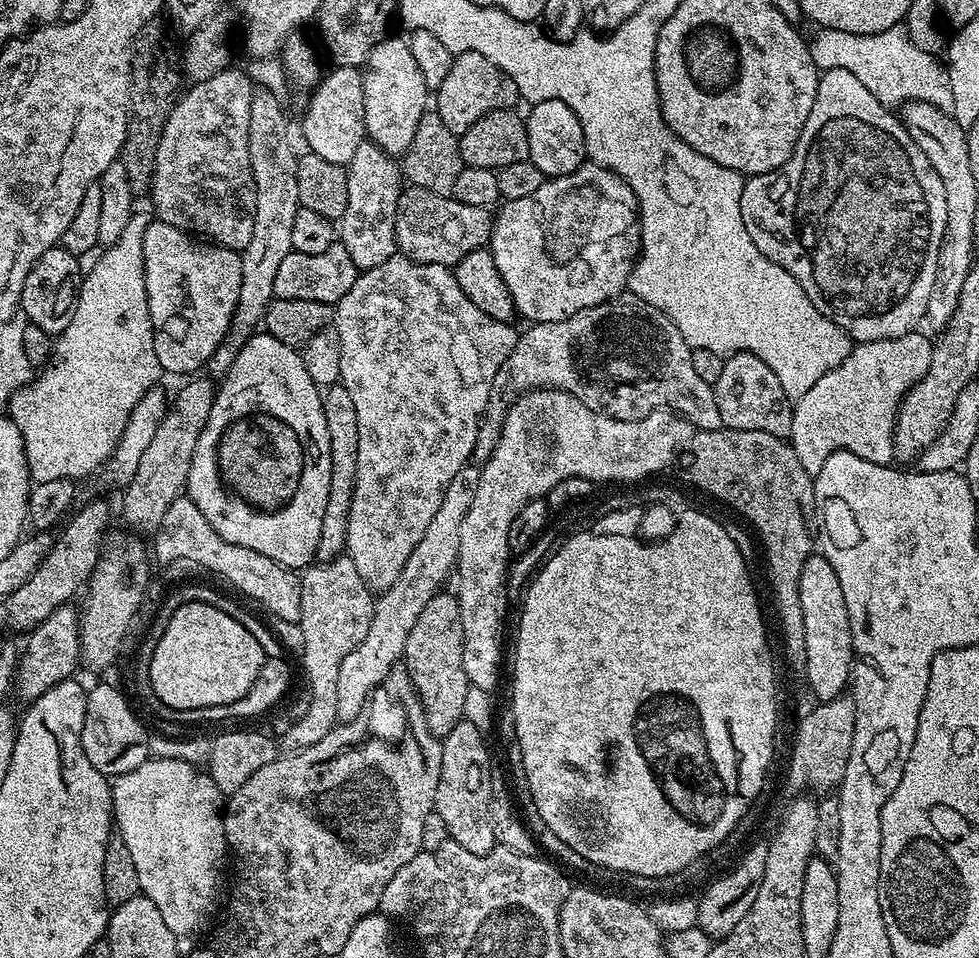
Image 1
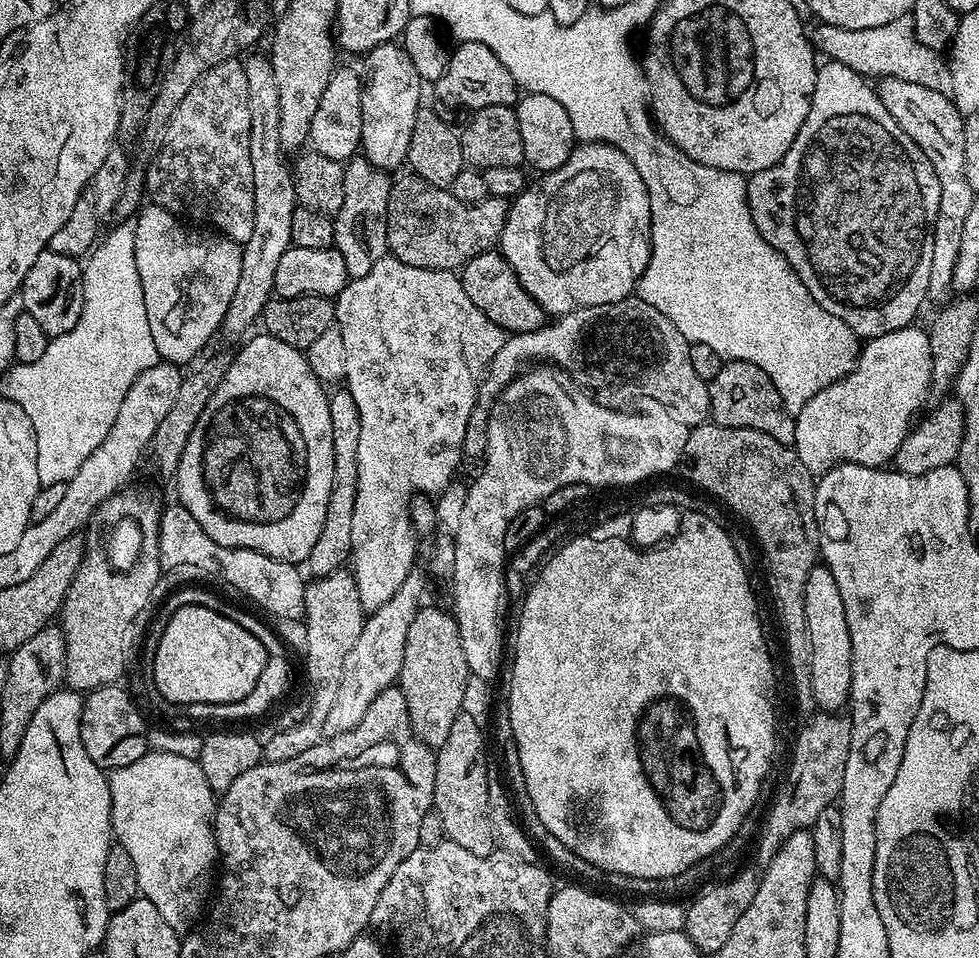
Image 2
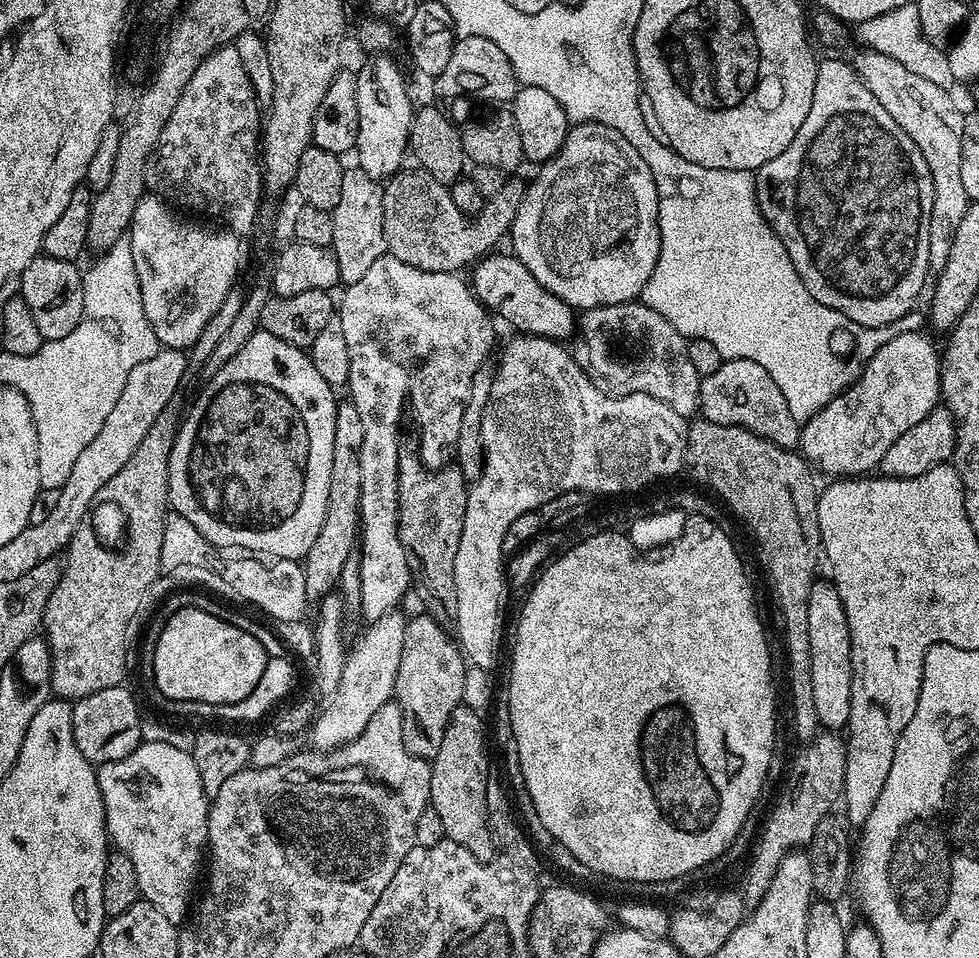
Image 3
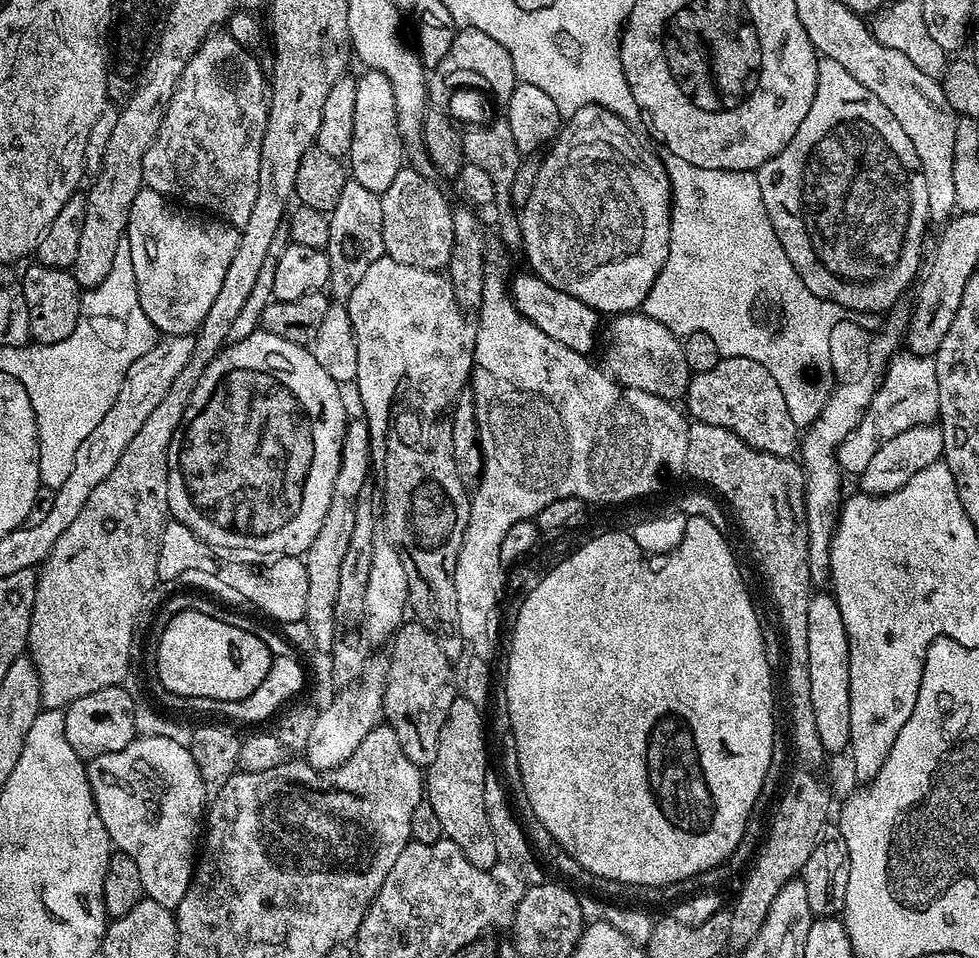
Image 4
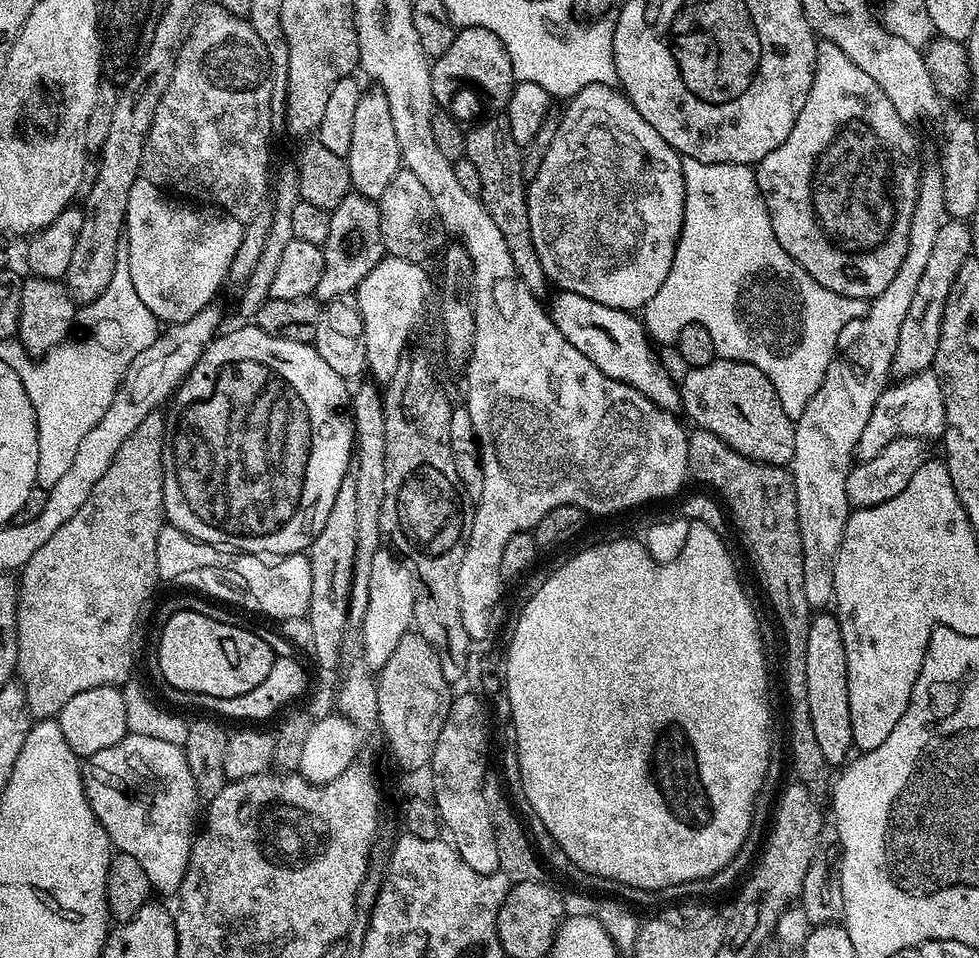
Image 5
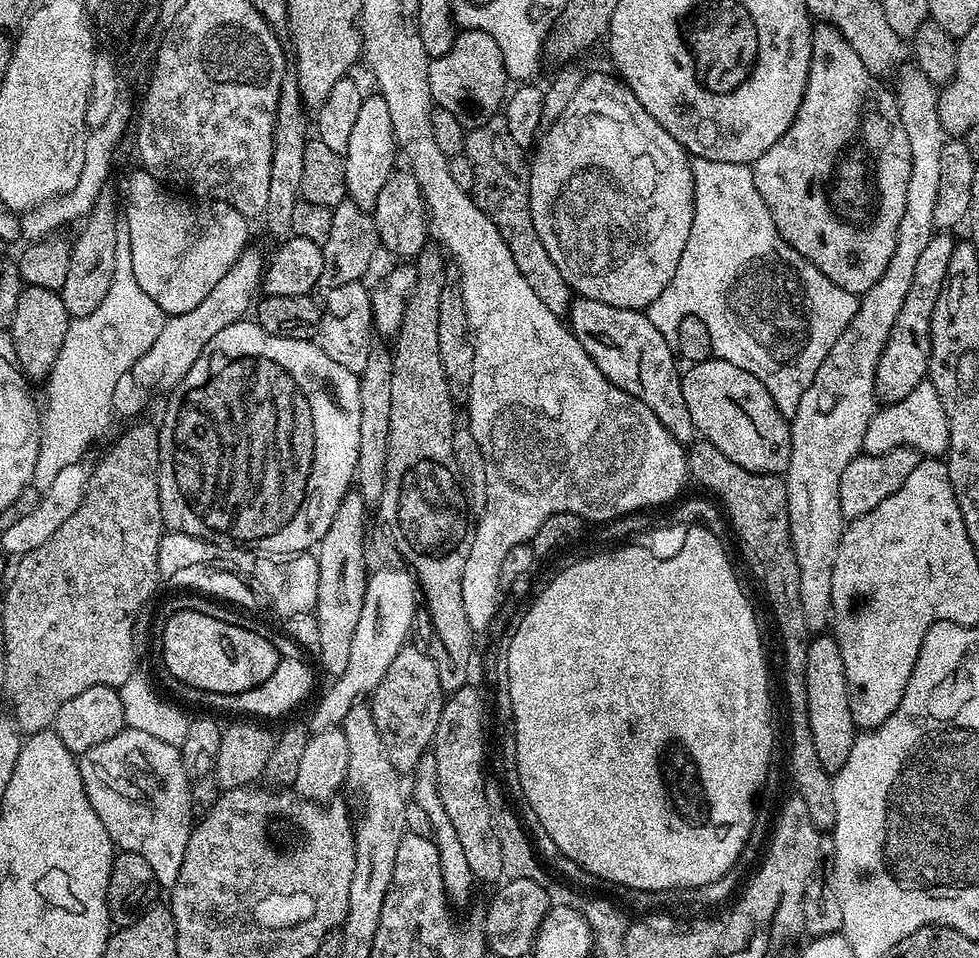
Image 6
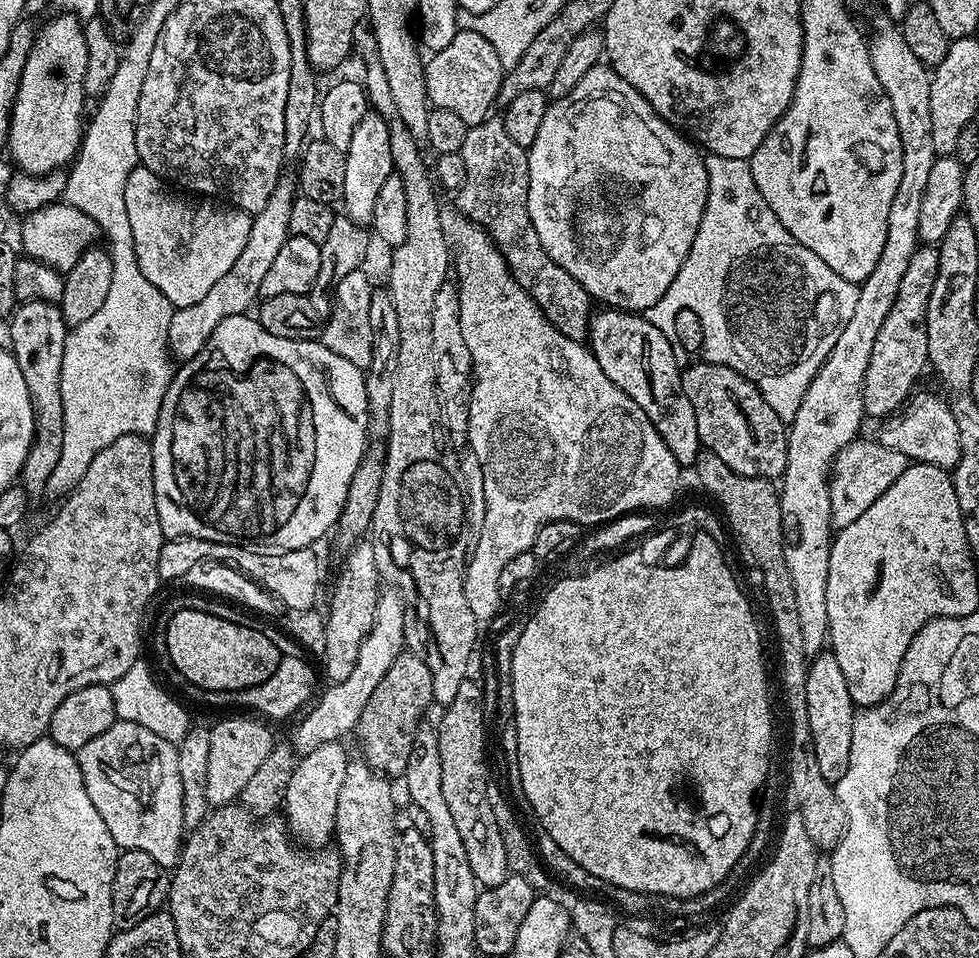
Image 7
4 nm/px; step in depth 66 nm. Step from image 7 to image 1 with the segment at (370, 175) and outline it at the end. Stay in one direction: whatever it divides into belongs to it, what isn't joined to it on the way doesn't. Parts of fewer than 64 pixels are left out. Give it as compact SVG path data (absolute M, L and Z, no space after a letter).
M403 35L385 36L378 46L374 46L374 50L370 50L370 58L362 65L362 71L367 139L374 141L386 154L403 157L418 130L418 122L422 122L425 112L430 108L430 90L422 79L418 61L414 59L414 54L410 54L407 39Z

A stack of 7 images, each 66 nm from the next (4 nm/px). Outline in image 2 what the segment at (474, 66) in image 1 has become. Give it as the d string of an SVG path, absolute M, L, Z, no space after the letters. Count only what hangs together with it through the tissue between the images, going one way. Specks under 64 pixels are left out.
M459 41L451 49L448 65L442 78L434 81L436 96L444 104L452 108L468 108L475 110L486 106L515 105L518 89L510 70L502 66L502 61L490 46L482 46L482 42Z

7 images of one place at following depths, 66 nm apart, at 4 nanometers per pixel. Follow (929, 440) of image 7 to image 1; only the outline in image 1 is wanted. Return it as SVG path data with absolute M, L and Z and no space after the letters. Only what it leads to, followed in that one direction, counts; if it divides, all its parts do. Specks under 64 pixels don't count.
M913 330L898 338L857 343L840 365L822 374L794 401L790 443L806 474L815 477L822 470L822 462L838 451L858 454L866 462L893 463L894 426L900 403L930 367L933 341L921 332Z

